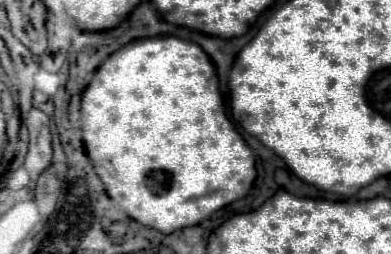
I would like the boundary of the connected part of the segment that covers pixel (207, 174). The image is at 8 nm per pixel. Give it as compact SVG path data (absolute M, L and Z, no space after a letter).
M162 36L162 38L142 38L136 40L132 44L122 46L118 52L114 52L112 56L108 56L102 66L96 70L94 78L90 80L88 88L82 94L82 118L80 118L80 132L82 132L82 140L88 152L88 158L96 170L96 174L100 176L100 180L106 186L106 192L110 198L116 200L116 204L126 212L126 216L130 216L132 220L150 226L162 234L170 234L174 230L186 228L186 226L196 226L200 224L204 218L208 218L212 212L228 206L234 200L240 200L248 194L254 178L256 178L256 168L254 168L254 154L248 148L246 140L242 138L242 134L234 128L234 124L228 120L226 112L224 112L224 102L222 96L218 92L218 78L216 78L216 70L210 62L210 58L204 54L204 50L188 40L180 40L174 36Z

